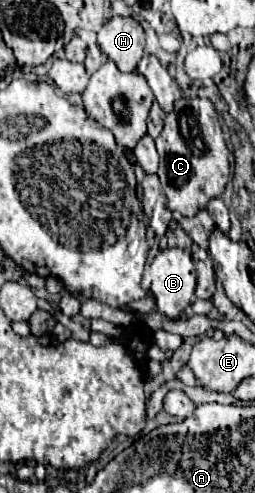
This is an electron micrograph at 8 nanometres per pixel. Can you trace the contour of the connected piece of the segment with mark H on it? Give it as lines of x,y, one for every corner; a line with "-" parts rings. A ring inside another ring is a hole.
116,16
100,28
98,44
120,72
134,72
144,54
144,30
134,18

